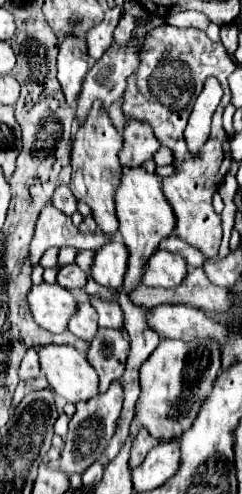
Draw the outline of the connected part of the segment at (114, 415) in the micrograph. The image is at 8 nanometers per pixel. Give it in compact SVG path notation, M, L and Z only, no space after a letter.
M112 381L110 389L106 393L96 395L90 401L82 401L76 405L76 413L70 419L70 431L68 431L66 447L62 451L62 461L60 461L60 469L64 473L68 473L68 475L84 473L94 461L98 461L102 457L102 449L106 449L110 437L116 431L116 421L122 411L122 401L124 401L122 385L120 385L120 381Z

